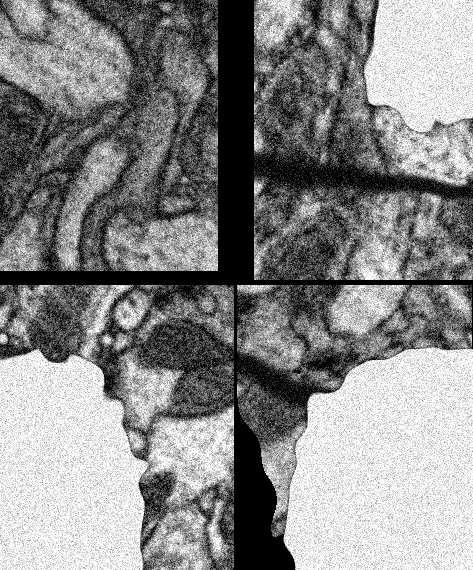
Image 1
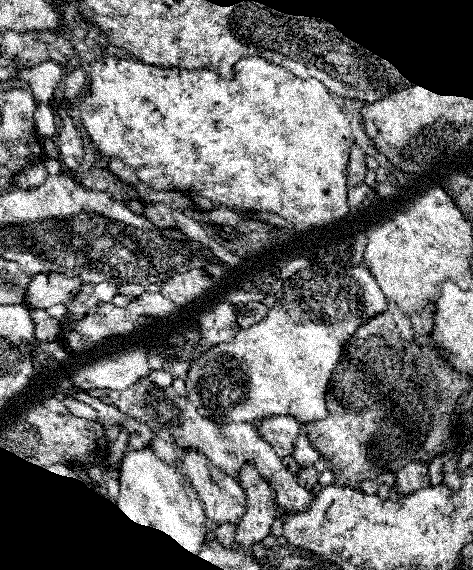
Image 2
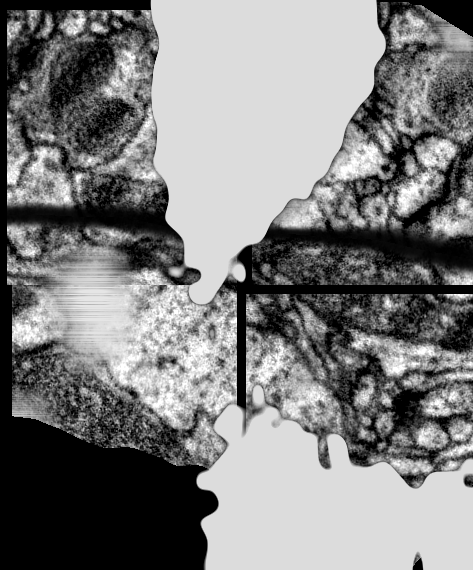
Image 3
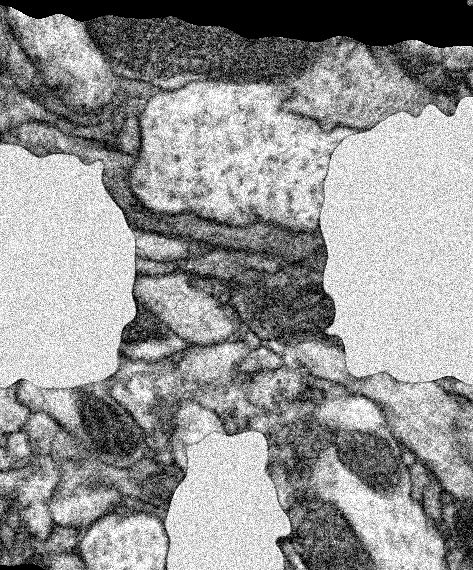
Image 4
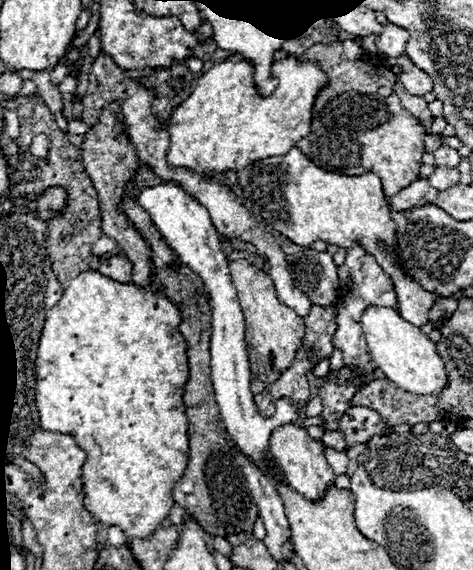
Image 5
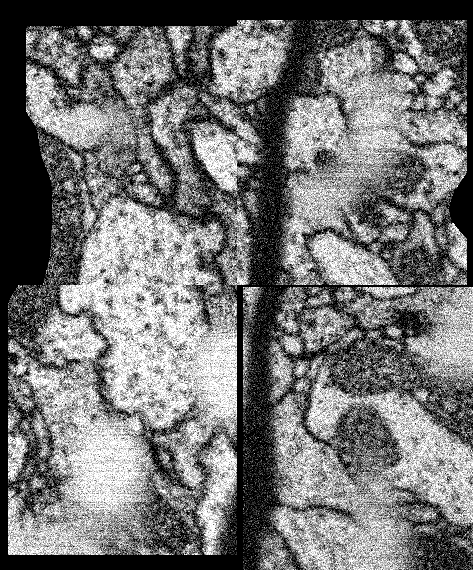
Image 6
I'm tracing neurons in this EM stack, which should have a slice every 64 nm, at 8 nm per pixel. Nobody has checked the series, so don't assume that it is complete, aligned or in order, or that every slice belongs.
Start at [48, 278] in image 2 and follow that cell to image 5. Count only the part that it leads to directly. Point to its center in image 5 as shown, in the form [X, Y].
[301, 459]

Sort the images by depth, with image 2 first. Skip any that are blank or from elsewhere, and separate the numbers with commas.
2, 3, 4, 1, 6, 5

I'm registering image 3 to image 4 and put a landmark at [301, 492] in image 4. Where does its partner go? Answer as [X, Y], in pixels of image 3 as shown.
[440, 192]

